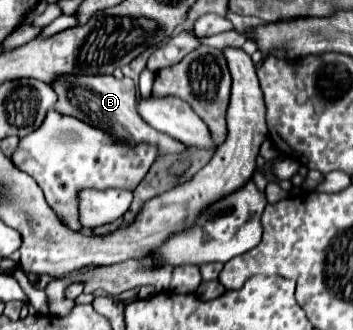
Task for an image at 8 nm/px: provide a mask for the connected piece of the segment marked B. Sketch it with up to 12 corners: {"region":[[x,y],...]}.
{"region":[[58,76],[54,108],[160,154],[186,150],[136,110],[130,78]]}

